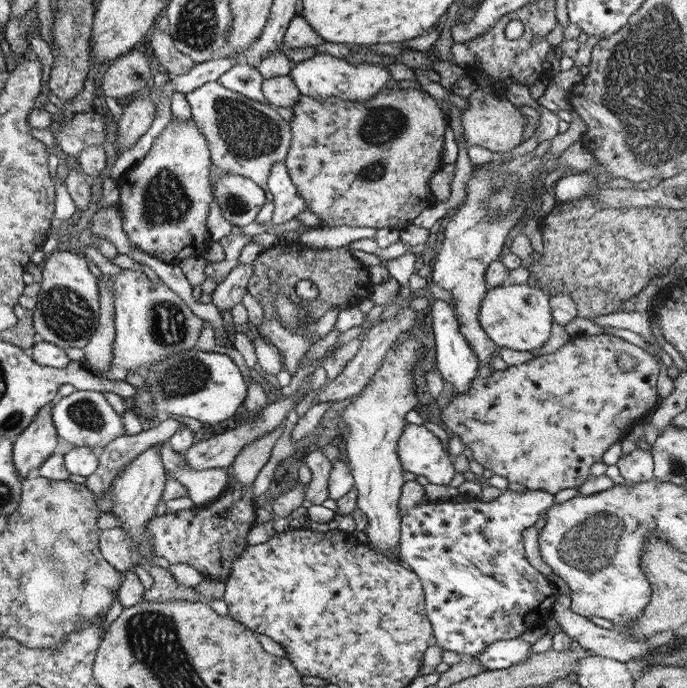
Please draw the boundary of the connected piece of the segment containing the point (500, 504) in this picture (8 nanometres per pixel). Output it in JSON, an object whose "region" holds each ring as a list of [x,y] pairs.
{"region":[[[405,481],[398,506],[401,516],[400,560],[422,582],[425,605],[437,645],[465,658],[478,656],[486,646],[504,640],[520,638],[523,633],[545,628],[552,616],[559,592],[552,582],[533,568],[526,558],[522,532],[539,519],[540,514],[554,504],[555,494],[543,490],[522,492],[503,490],[491,502],[459,495],[448,501],[423,501],[424,487],[417,481]]]}

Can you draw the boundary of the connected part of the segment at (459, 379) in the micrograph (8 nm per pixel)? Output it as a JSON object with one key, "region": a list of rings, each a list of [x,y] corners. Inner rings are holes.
{"region":[[[436,300],[431,308],[432,326],[435,336],[436,346],[436,371],[442,376],[442,380],[449,387],[454,386],[454,395],[468,392],[472,380],[476,378],[476,372],[481,365],[476,359],[468,340],[460,334],[460,322],[454,316],[454,308],[444,300]]]}

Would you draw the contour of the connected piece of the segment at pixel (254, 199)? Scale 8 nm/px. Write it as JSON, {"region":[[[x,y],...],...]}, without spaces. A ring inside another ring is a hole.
{"region":[[[209,169],[213,200],[219,204],[223,218],[232,226],[246,226],[255,222],[264,204],[269,202],[268,192],[248,176],[230,172],[218,176]]]}

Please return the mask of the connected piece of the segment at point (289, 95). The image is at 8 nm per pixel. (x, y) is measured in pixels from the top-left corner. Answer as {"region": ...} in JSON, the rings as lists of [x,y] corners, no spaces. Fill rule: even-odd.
{"region":[[[290,75],[264,79],[261,90],[265,100],[274,108],[292,109],[302,96]]]}

